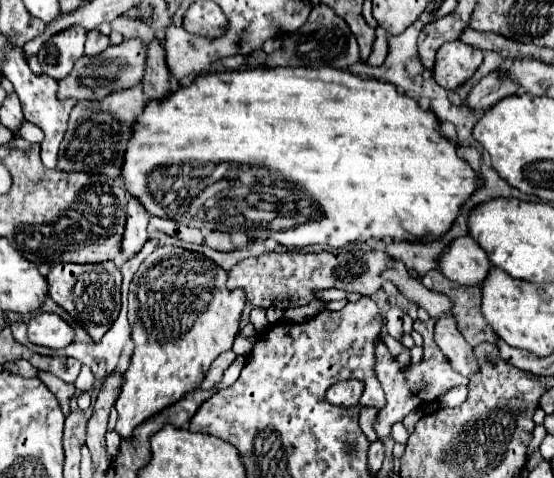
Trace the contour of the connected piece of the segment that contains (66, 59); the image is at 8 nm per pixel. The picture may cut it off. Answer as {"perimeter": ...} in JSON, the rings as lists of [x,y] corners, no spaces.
{"perimeter":[[[74,25],[52,35],[38,51],[42,73],[54,79],[66,77],[72,71],[74,61],[84,55],[84,41],[86,29],[80,25]]]}

